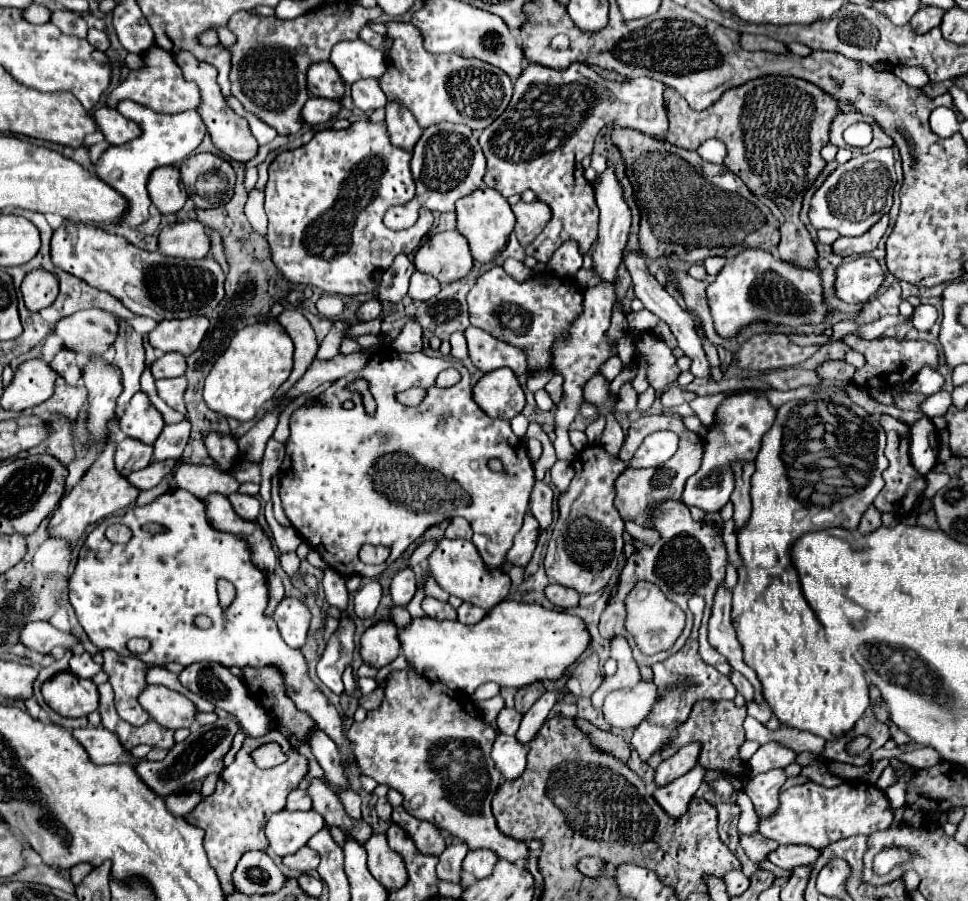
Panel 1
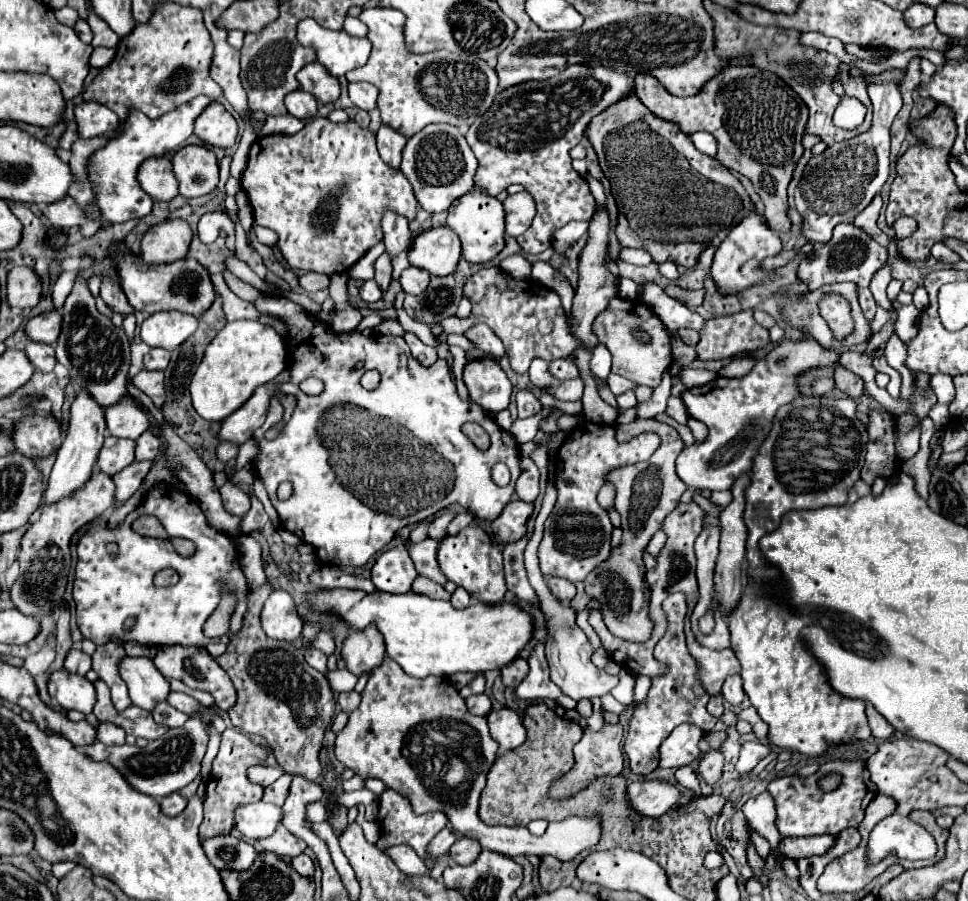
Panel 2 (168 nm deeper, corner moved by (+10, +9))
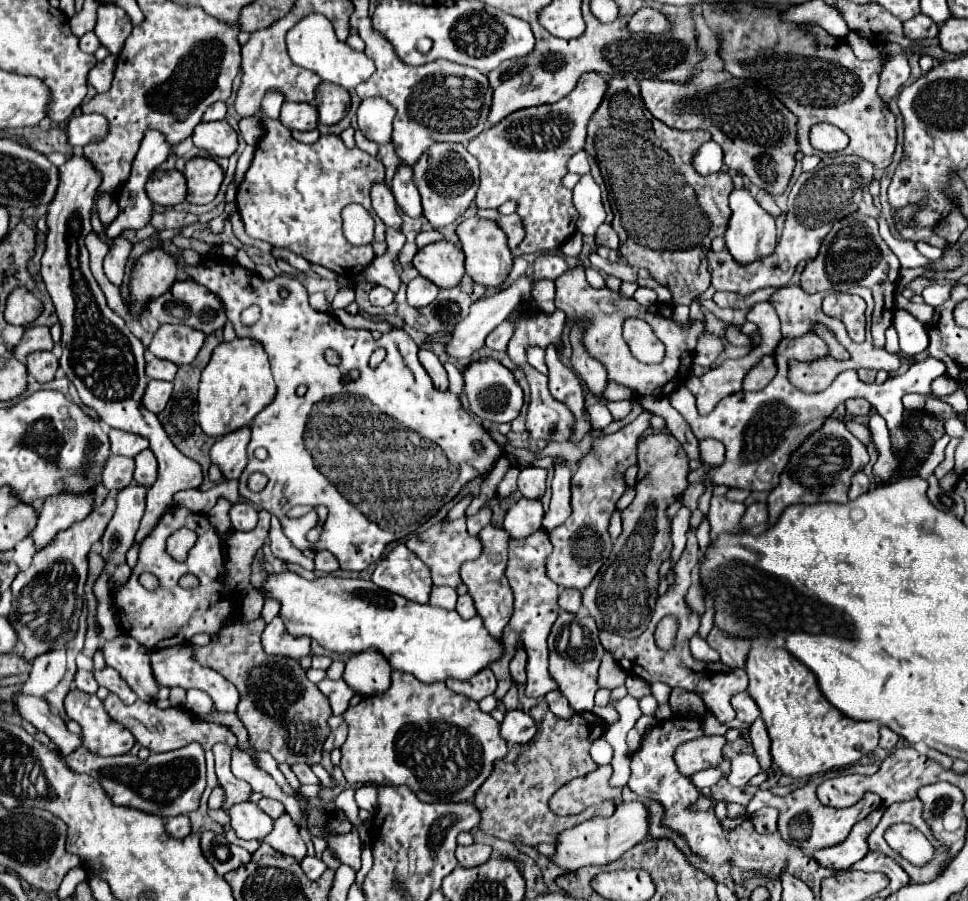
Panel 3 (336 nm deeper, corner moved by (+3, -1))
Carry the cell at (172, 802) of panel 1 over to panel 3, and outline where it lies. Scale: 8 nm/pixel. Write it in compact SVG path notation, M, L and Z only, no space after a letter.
M176 815L176 817L166 819L166 831L168 831L168 835L172 835L176 839L182 839L186 833L190 833L188 815Z

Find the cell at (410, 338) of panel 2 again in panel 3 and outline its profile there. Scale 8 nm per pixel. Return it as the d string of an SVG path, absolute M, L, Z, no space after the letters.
M420 349L418 351L418 357L420 357L420 363L422 367L428 371L428 375L432 377L434 385L440 389L440 391L446 391L448 389L448 377L446 377L446 369L442 367L440 359L428 351L428 349Z

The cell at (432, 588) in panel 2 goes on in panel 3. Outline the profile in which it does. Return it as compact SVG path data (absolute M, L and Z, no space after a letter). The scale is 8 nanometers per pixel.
M432 587L428 603L434 607L442 607L442 609L454 609L456 599L458 599L458 595L452 587Z

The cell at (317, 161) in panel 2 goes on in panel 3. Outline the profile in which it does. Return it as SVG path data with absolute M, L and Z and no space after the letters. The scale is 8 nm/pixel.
M258 113L256 117L264 119L262 125L264 125L266 135L256 145L252 165L236 193L236 203L238 203L238 211L242 215L242 221L246 225L246 233L254 239L268 241L276 247L286 247L286 249L294 251L296 255L304 257L306 261L322 265L340 277L346 277L346 275L354 277L354 275L362 273L374 261L374 251L372 251L372 247L352 247L346 241L346 237L342 235L342 215L340 213L346 205L360 203L376 221L376 235L374 235L376 241L386 239L384 223L382 223L382 219L378 219L378 215L374 215L372 203L370 203L372 185L384 183L382 161L368 155L360 147L348 149L338 135L322 135L316 143L306 145L306 143L296 141L290 135L290 129L284 127L280 121L266 119L266 117L262 117L262 113Z

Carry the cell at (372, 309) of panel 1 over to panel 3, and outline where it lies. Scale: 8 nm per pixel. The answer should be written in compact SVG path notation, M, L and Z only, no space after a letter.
M374 285L374 289L370 291L370 303L376 307L386 307L394 301L394 293L382 285Z

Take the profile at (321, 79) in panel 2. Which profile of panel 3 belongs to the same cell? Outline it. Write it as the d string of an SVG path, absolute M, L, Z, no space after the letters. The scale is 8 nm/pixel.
M322 81L316 89L314 105L320 113L318 121L324 125L334 125L350 111L350 93L344 91L344 87L334 87L334 83Z

